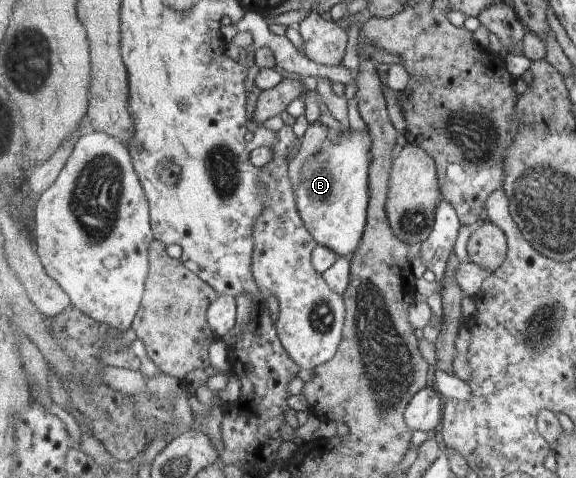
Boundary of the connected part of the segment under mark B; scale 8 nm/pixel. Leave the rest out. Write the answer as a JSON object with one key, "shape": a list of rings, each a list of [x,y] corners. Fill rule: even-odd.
{"shape":[[[367,131],[339,133],[338,143],[325,141],[314,159],[304,163],[297,188],[297,207],[319,246],[332,249],[338,259],[350,259],[360,247],[368,224],[369,173],[373,141]]]}

